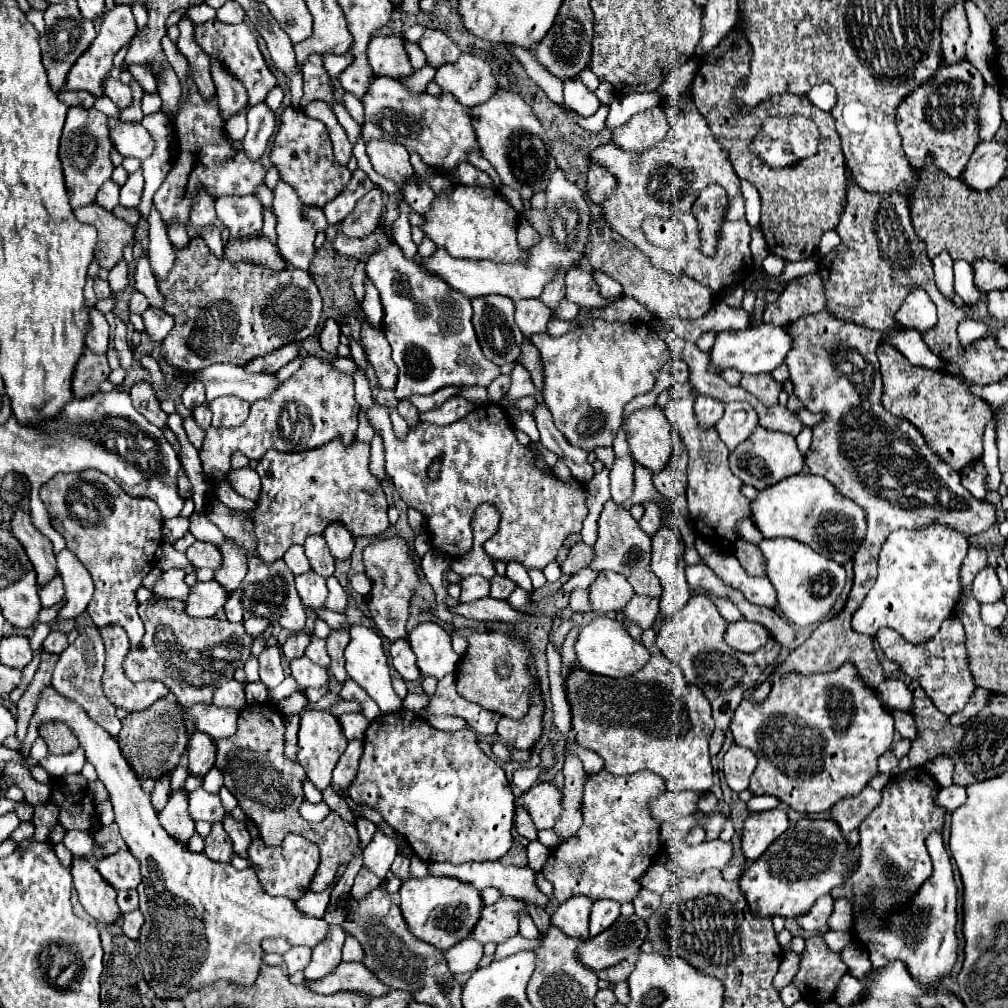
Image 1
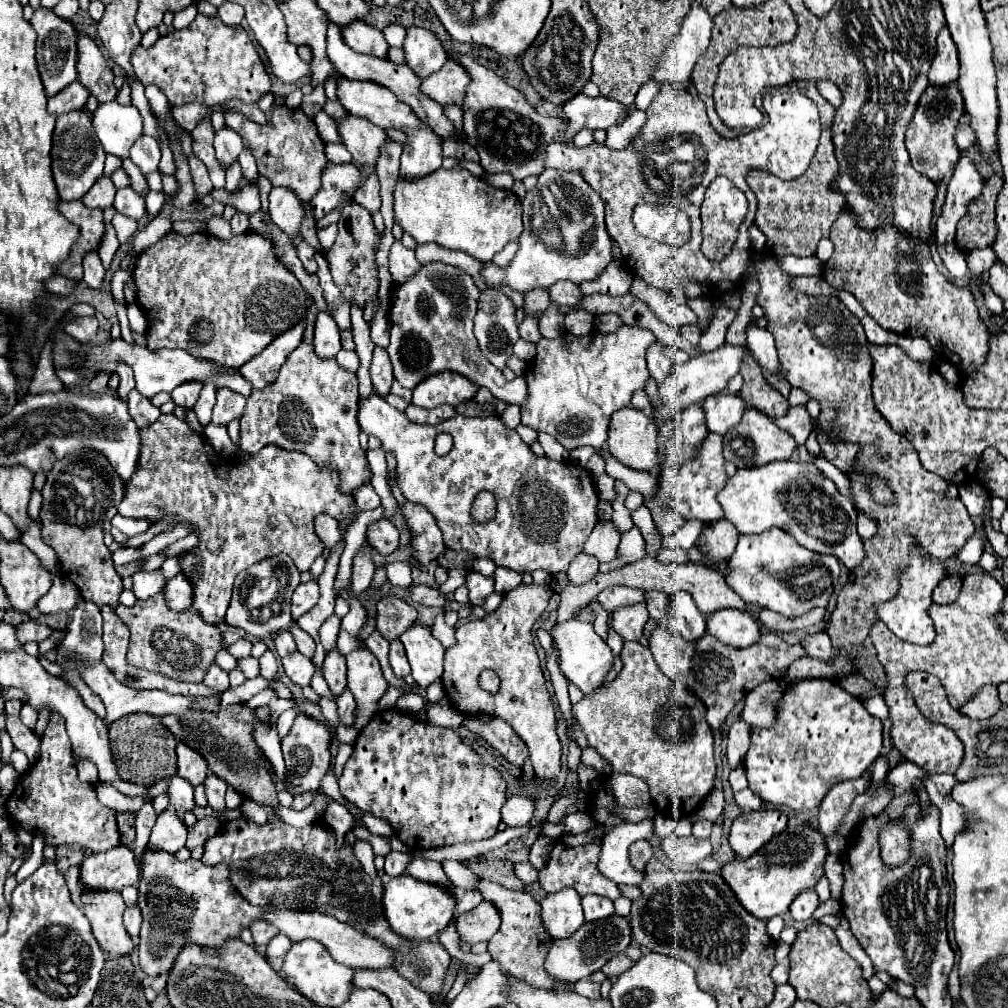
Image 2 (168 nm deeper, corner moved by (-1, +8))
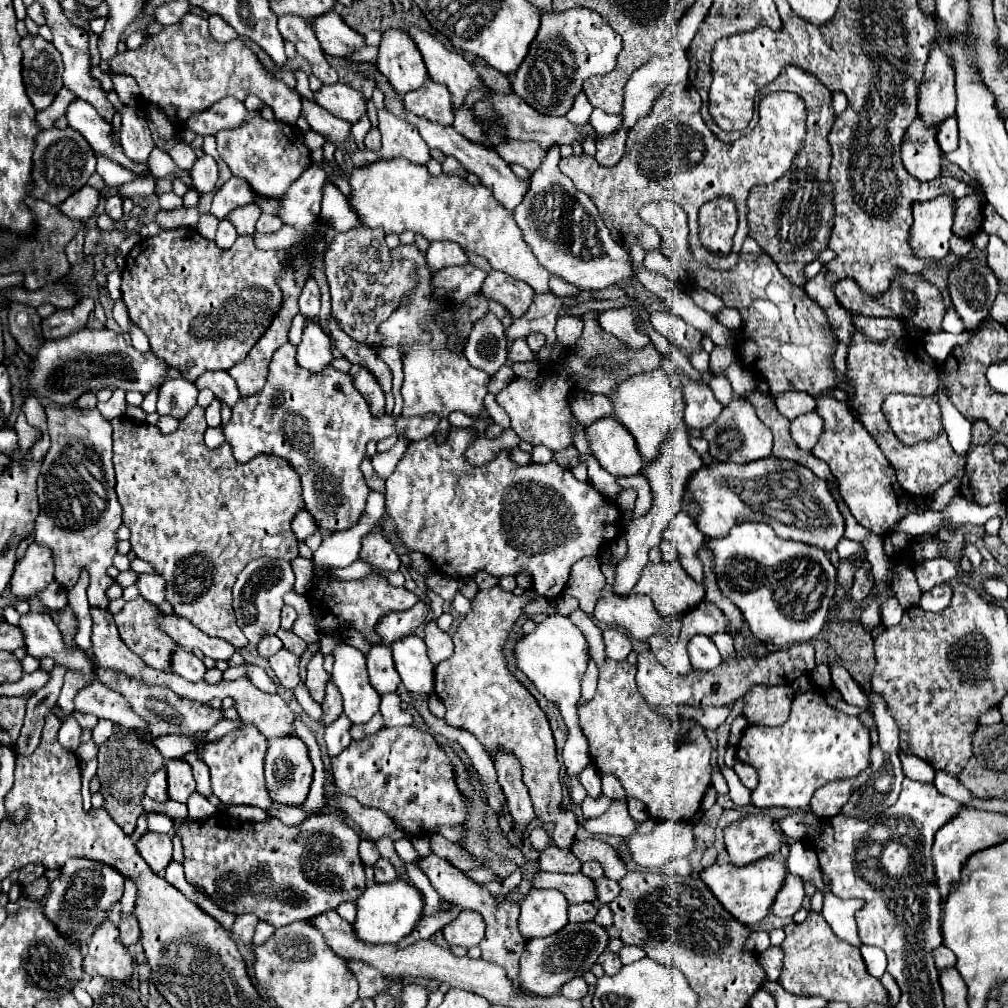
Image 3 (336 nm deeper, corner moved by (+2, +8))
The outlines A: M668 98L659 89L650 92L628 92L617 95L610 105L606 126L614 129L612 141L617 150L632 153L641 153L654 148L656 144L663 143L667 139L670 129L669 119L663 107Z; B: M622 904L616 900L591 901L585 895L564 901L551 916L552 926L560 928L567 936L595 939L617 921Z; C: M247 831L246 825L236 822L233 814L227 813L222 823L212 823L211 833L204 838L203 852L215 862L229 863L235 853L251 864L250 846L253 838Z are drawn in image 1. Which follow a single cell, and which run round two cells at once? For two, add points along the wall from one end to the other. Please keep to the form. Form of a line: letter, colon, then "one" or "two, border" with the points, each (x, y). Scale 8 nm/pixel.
A: two, border (662, 106), (656, 105), (635, 113), (614, 129)
B: two, border (593, 901), (587, 929), (590, 937)
C: two, border (222, 822), (229, 837), (234, 852)

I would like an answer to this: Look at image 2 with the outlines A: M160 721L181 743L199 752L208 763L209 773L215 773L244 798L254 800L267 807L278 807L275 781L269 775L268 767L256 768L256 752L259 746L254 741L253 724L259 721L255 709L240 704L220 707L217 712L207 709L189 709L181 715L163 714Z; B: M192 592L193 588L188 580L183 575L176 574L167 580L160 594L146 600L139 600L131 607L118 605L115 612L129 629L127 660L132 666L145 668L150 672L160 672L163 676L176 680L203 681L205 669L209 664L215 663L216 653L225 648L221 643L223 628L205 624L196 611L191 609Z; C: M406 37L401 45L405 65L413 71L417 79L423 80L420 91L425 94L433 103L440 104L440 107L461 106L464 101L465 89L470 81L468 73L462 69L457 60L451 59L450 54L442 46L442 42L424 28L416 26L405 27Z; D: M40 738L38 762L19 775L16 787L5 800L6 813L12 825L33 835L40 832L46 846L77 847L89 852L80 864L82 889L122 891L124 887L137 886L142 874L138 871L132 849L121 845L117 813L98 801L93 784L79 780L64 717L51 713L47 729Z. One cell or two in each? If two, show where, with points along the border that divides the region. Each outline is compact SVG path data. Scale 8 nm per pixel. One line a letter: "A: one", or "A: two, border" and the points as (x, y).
A: one
B: two, border (162, 593), (164, 602), (170, 608), (176, 611), (182, 611), (185, 608), (190, 609)
C: two, border (449, 57), (440, 69), (423, 81)
D: two, border (120, 845), (105, 851), (89, 853)

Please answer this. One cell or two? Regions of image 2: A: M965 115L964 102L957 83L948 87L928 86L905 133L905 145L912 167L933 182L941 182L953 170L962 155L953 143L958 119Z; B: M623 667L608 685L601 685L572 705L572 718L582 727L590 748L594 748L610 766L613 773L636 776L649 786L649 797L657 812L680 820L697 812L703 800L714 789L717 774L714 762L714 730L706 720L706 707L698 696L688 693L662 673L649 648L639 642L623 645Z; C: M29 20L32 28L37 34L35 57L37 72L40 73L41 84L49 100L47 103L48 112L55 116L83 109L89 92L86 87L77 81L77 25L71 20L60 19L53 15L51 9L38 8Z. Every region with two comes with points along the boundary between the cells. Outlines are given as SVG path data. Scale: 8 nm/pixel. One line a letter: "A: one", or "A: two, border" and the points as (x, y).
A: one
B: one
C: two, border (76, 81), (72, 81), (49, 99)

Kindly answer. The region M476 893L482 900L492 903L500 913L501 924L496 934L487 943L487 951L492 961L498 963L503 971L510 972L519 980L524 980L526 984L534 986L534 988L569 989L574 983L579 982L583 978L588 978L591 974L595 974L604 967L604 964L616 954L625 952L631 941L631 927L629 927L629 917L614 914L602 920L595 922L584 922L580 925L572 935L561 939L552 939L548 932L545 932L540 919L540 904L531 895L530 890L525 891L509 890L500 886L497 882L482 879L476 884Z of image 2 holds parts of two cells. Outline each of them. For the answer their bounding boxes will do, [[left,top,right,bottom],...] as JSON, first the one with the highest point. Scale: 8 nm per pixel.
[[475,879,571,988],[544,914,631,987]]

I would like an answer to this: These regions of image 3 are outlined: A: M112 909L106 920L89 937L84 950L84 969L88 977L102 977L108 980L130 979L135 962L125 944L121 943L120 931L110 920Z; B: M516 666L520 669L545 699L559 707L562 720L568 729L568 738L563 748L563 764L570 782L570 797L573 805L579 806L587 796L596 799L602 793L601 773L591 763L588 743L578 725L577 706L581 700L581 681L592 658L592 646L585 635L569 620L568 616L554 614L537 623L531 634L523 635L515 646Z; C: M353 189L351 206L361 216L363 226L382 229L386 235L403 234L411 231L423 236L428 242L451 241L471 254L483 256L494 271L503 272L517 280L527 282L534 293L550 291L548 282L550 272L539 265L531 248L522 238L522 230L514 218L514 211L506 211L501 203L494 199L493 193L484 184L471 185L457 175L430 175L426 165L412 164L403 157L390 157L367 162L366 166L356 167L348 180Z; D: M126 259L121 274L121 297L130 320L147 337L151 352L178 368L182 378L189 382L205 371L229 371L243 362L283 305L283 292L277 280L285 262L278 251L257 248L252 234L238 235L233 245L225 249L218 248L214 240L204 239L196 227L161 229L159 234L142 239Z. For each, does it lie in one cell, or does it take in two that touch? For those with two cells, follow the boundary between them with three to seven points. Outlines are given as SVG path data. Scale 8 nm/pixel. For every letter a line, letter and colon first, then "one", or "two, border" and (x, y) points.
A: one
B: two, border (590, 763), (577, 774), (576, 778), (587, 795)
C: one
D: one

